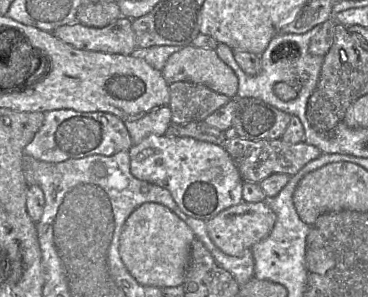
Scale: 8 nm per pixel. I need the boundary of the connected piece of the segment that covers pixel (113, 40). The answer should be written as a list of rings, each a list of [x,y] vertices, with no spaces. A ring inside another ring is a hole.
[[[124,16],[102,28],[87,27],[78,21],[52,32],[61,41],[79,50],[131,55],[137,50],[132,20]]]

